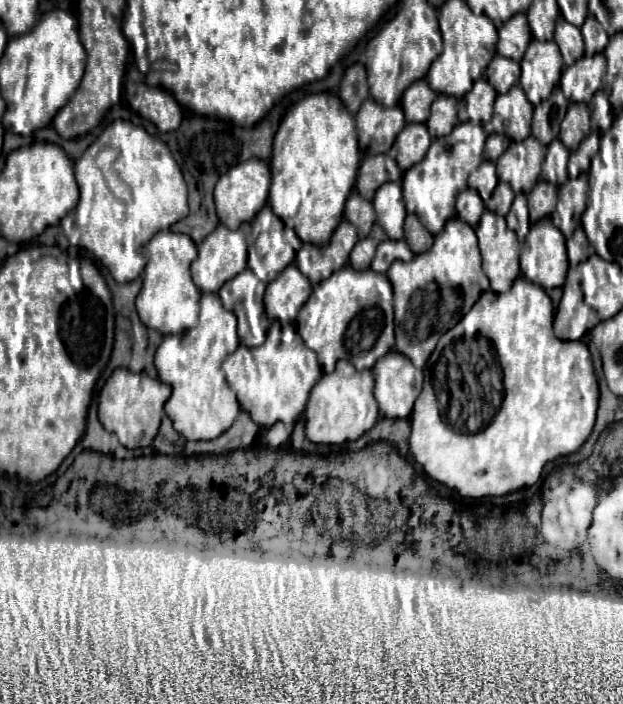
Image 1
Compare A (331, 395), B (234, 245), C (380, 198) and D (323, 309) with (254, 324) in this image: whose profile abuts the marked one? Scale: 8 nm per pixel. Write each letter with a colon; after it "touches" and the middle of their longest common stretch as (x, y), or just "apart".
A: apart
B: touches (231, 279)
C: apart
D: apart

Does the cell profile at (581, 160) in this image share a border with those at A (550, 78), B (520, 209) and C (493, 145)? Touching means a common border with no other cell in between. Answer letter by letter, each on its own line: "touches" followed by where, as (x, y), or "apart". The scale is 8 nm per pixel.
A: apart
B: apart
C: apart

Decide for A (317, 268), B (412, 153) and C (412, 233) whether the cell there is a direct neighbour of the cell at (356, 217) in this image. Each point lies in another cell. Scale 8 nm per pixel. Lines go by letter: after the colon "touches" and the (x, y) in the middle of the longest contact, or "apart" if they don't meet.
A: touches (353, 226)
B: apart
C: apart

